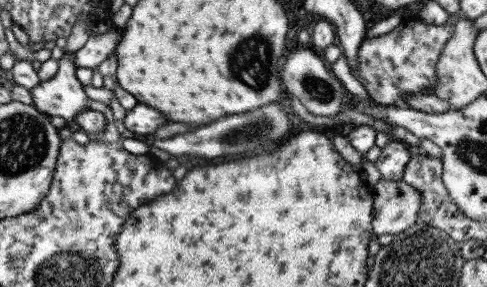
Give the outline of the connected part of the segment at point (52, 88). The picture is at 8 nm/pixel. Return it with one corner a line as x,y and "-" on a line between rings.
65,51
58,72
31,90
32,105
45,115
58,116
72,125
76,116
90,109
90,98
76,78
76,69
75,54

